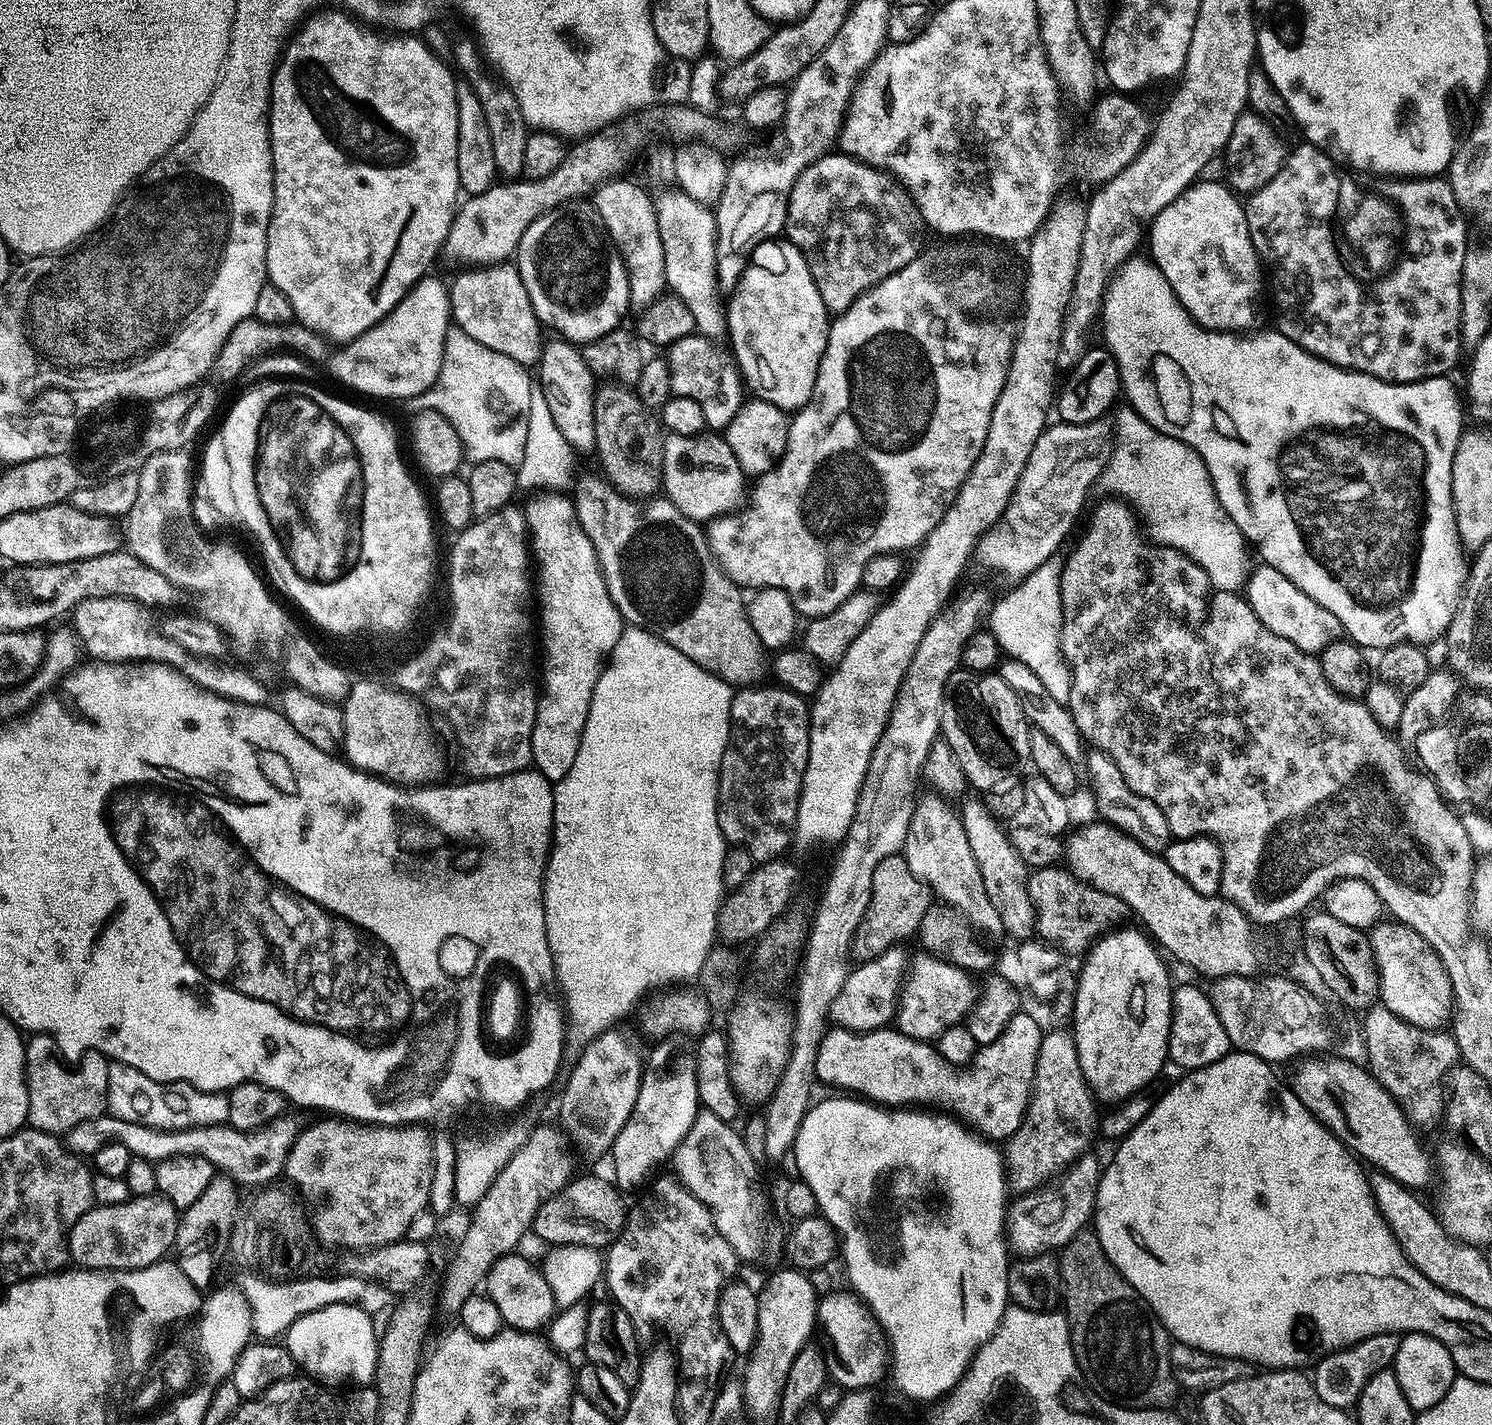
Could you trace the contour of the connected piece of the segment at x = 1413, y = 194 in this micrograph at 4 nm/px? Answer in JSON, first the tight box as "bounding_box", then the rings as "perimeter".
{"bounding_box":[1244,142,1470,384],"perimeter":[[[1301,142],[1293,152],[1291,149],[1285,155],[1282,170],[1278,170],[1278,174],[1274,174],[1274,178],[1270,178],[1266,186],[1247,197],[1244,213],[1254,250],[1260,255],[1267,279],[1268,276],[1272,279],[1272,304],[1276,307],[1275,331],[1281,332],[1283,336],[1290,338],[1290,342],[1302,346],[1310,354],[1334,366],[1349,368],[1352,372],[1365,372],[1391,384],[1412,384],[1416,380],[1429,380],[1451,373],[1451,368],[1459,362],[1460,352],[1462,353],[1460,279],[1462,258],[1466,258],[1470,237],[1468,224],[1464,221],[1466,213],[1454,196],[1450,182],[1443,175],[1393,178],[1383,174],[1357,174],[1355,171],[1345,170],[1315,144]]]}

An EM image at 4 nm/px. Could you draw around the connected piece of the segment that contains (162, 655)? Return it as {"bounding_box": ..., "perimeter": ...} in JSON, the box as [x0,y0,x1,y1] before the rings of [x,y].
{"bounding_box":[70,598,174,665],"perimeter":[[[94,598],[84,600],[70,616],[71,627],[75,628],[83,651],[93,661],[105,664],[127,664],[129,662],[151,662],[167,665],[174,645],[171,640],[155,631],[144,629],[145,609],[126,598]]]}

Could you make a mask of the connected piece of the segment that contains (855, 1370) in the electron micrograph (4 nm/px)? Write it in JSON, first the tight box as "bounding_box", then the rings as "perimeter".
{"bounding_box":[816,1291,886,1390],"perimeter":[[[847,1291],[836,1292],[833,1296],[819,1297],[816,1305],[816,1327],[822,1330],[828,1339],[828,1344],[832,1347],[832,1352],[836,1355],[836,1360],[829,1359],[828,1375],[833,1385],[839,1385],[844,1390],[868,1390],[871,1384],[879,1382],[880,1378],[886,1374],[886,1342],[876,1324],[872,1314],[867,1307],[855,1295]]]}

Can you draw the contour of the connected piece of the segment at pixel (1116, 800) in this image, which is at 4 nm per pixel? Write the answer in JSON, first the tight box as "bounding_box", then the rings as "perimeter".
{"bounding_box":[1088,752,1173,853],"perimeter":[[[1088,752],[1088,780],[1096,794],[1096,806],[1105,816],[1101,817],[1109,825],[1138,841],[1146,850],[1163,853],[1173,839],[1173,834],[1166,826],[1162,810],[1158,810],[1158,806],[1154,806],[1150,798],[1142,798],[1137,792],[1130,790],[1126,778],[1122,778],[1122,770],[1114,766],[1114,762],[1105,752]]]}

